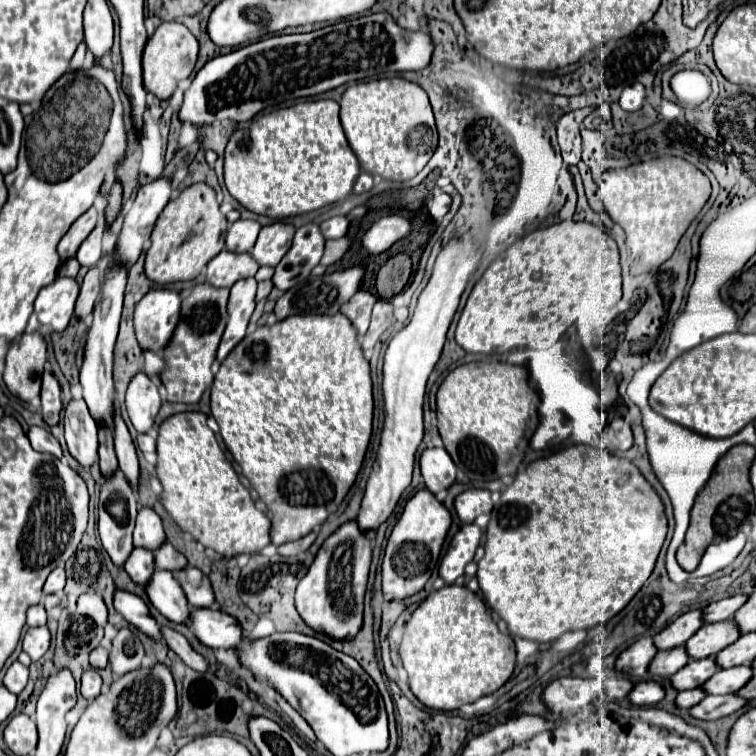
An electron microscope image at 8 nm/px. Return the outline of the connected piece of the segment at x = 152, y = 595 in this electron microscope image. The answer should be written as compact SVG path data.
M158 569L154 573L154 581L146 587L150 603L172 623L188 625L190 623L190 605L186 601L182 585L174 581L172 573L164 573Z

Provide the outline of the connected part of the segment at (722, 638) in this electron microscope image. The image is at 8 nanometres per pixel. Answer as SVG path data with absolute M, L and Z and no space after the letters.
M732 619L720 621L720 623L710 623L702 625L694 637L690 637L684 647L690 659L706 659L710 655L716 655L724 647L728 647L734 639L738 639L740 633Z

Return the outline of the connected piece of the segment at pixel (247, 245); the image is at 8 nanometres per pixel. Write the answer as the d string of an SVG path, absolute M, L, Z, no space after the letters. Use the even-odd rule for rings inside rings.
M238 219L226 233L226 249L234 253L250 251L256 243L260 231L260 223L252 219Z

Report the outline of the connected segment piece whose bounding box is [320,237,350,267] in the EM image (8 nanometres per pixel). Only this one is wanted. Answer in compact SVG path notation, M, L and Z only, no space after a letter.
M342 237L342 239L336 239L336 241L334 239L326 241L326 249L324 249L320 265L324 265L324 267L332 265L334 261L338 261L348 251L348 247L350 247L350 239L348 237Z

